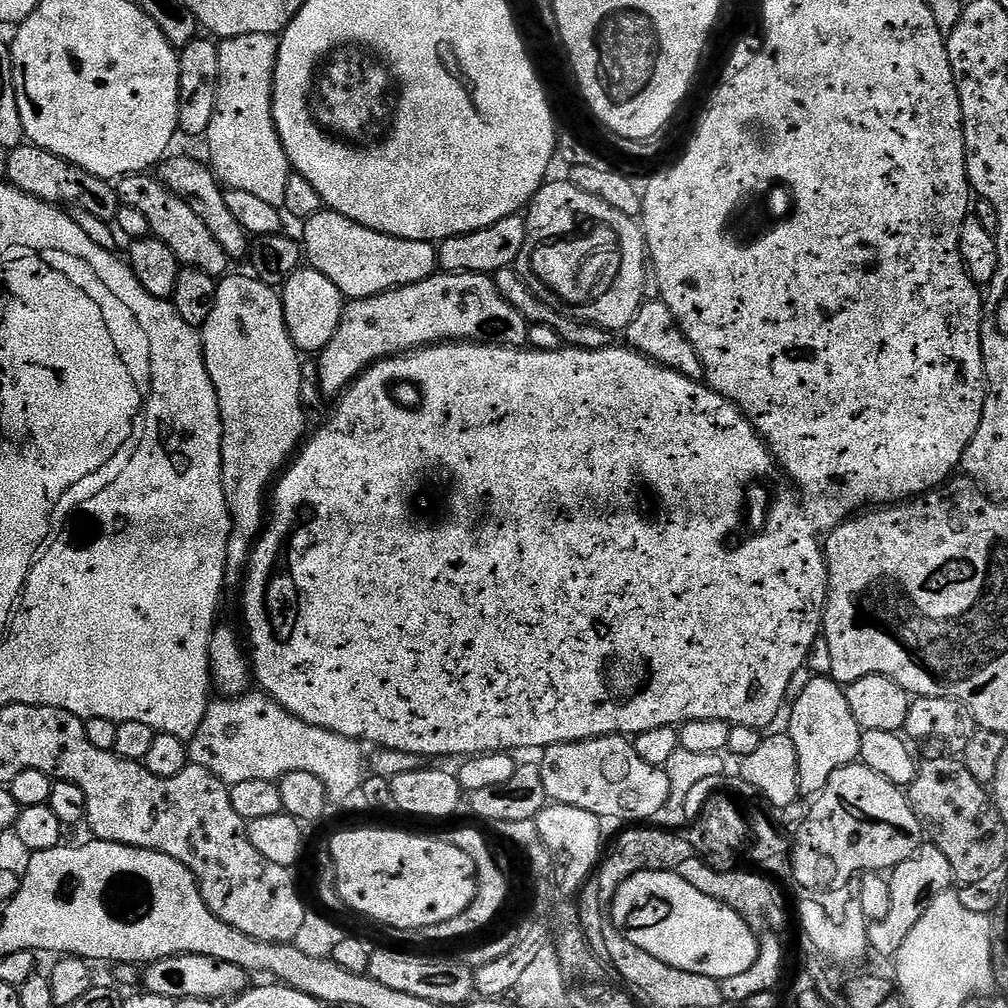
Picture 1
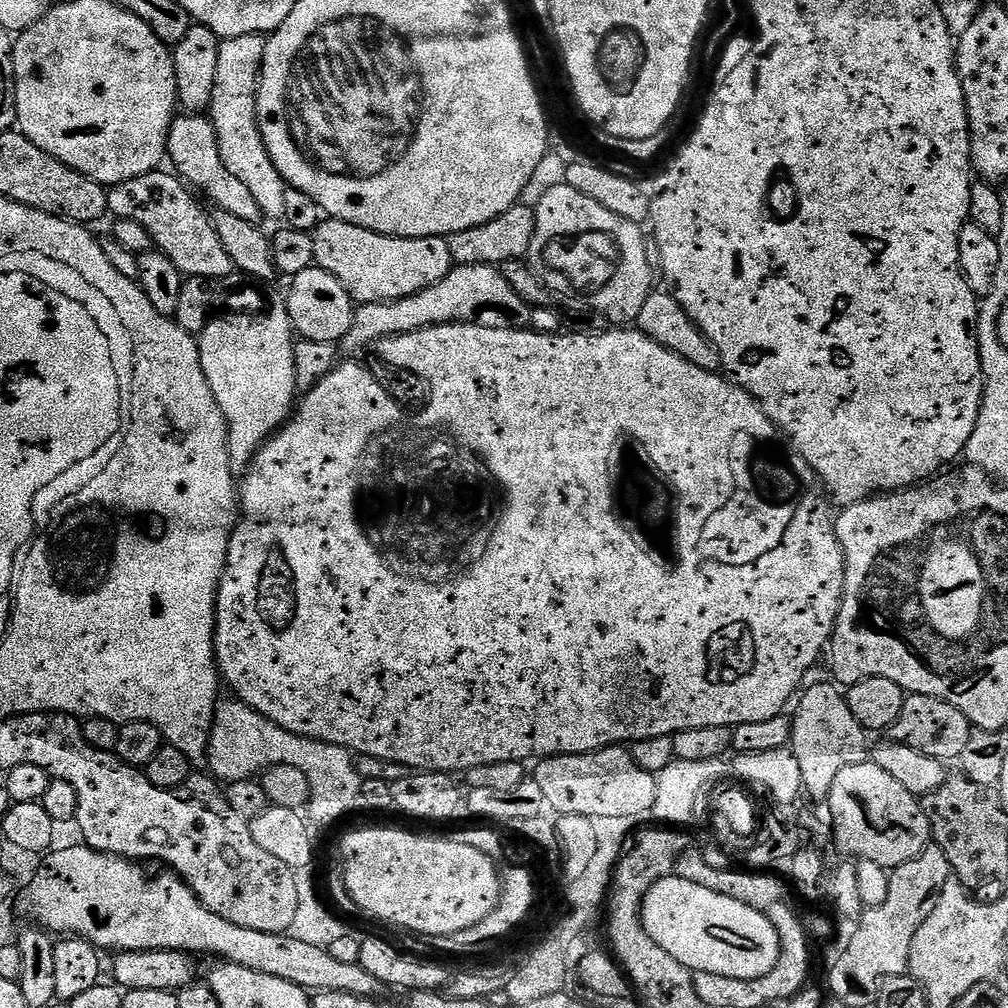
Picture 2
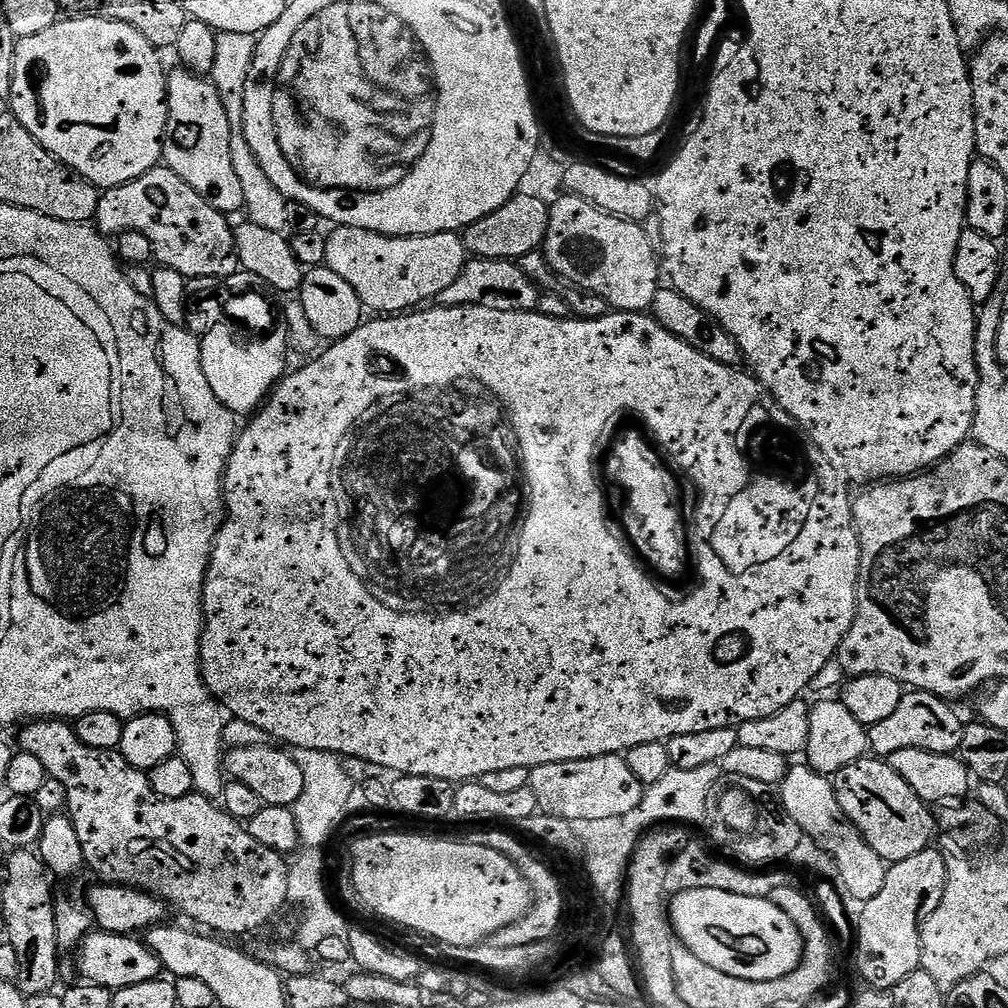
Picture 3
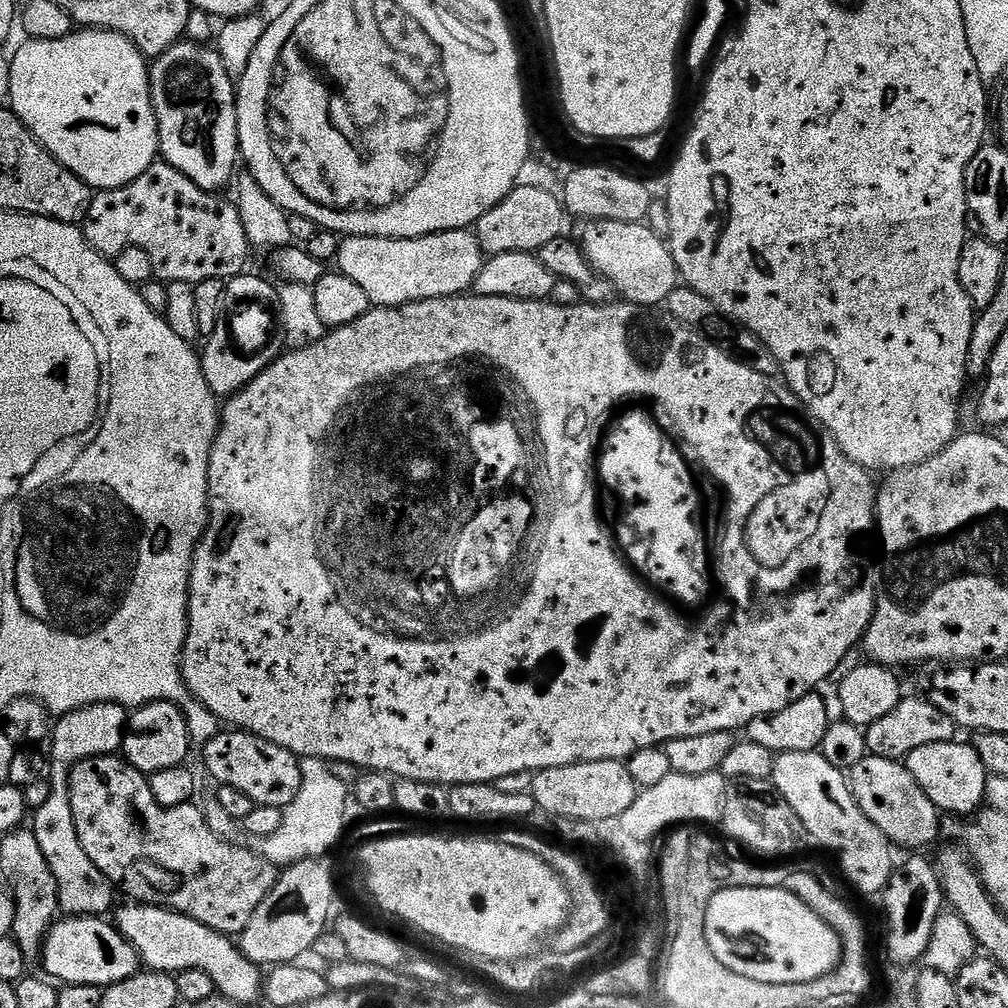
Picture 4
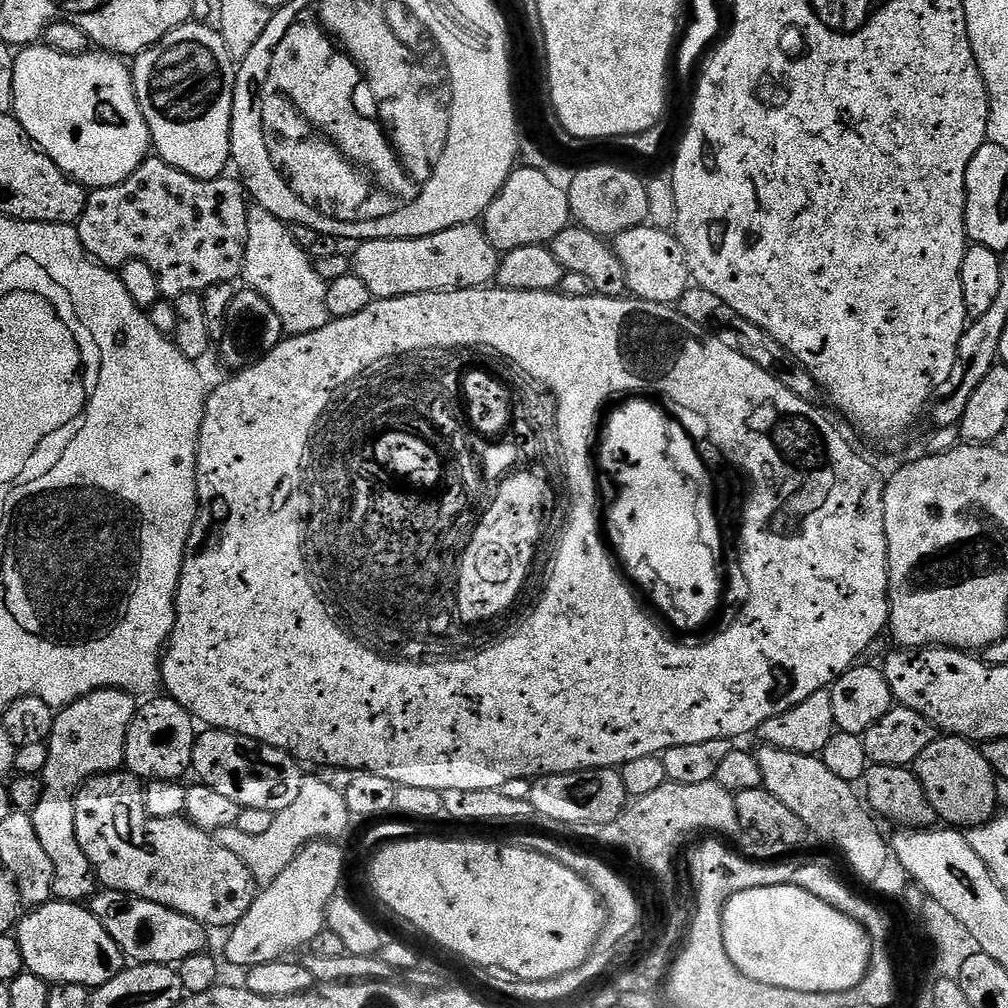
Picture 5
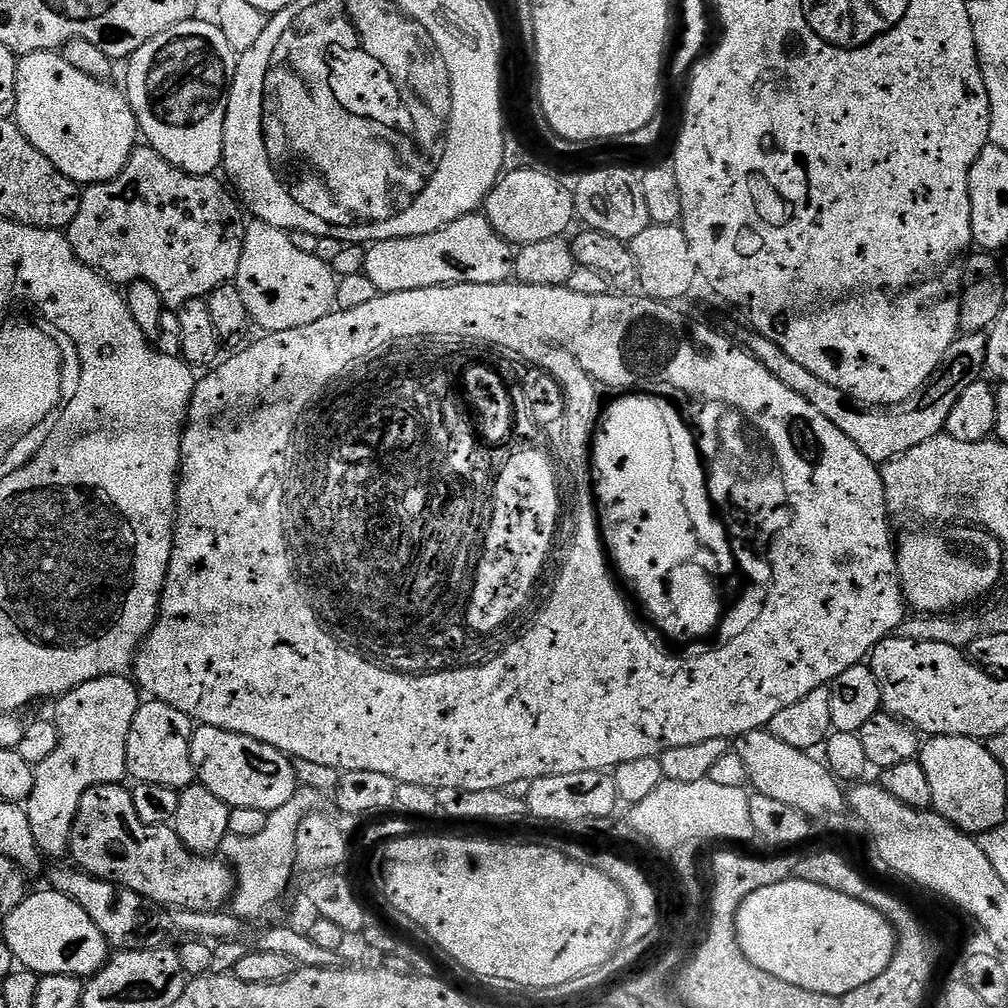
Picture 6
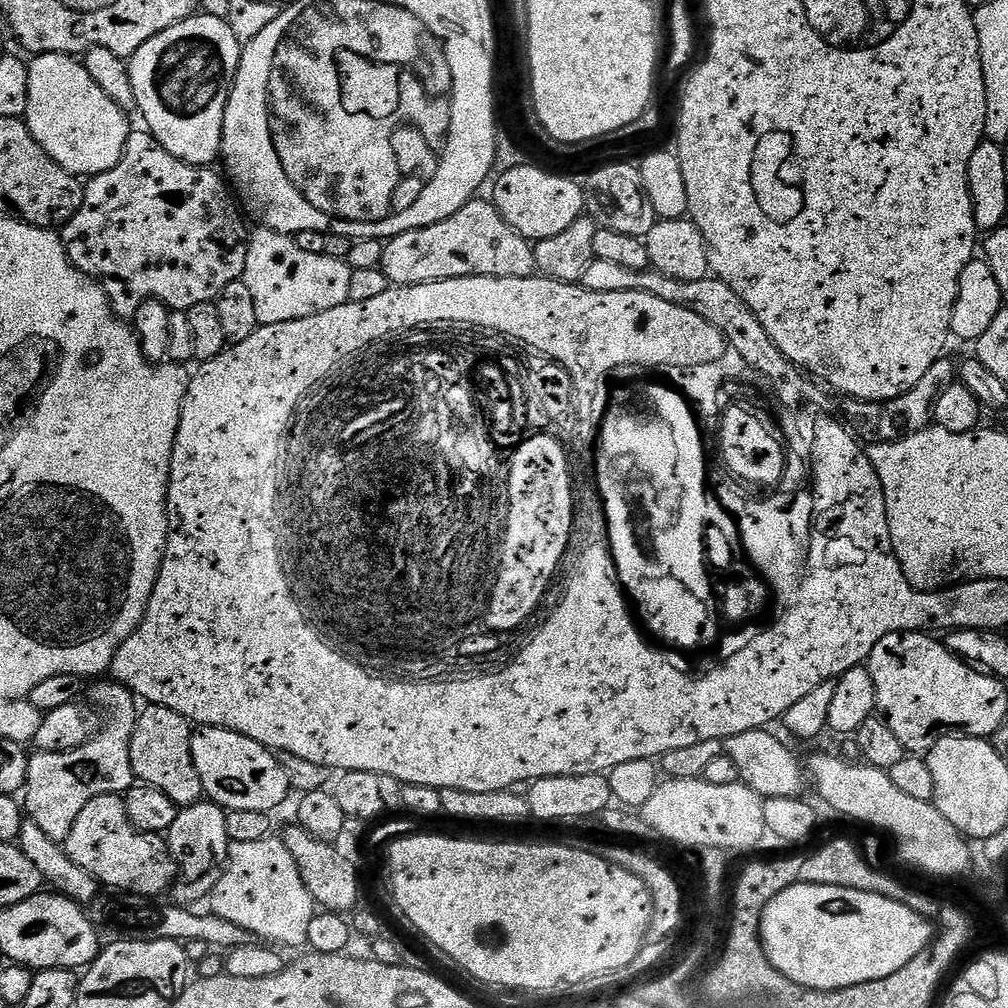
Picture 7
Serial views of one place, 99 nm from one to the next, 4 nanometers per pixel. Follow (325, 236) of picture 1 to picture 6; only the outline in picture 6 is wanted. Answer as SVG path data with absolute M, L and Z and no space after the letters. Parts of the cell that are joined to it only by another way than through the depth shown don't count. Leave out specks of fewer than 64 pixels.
M463 216L442 230L414 238L377 240L366 251L363 273L374 282L377 293L422 290L451 284L506 284L516 270L513 245L490 226L487 216Z

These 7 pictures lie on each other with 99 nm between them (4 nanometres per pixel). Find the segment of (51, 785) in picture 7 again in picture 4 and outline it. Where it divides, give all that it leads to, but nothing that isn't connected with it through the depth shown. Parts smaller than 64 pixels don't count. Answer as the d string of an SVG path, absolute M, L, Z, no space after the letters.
M107 700L101 704L80 706L78 710L68 712L59 717L51 729L52 760L50 756L50 767L46 776L52 782L52 789L46 803L41 808L35 809L30 827L38 838L38 846L42 846L42 858L46 858L50 874L54 874L54 882L58 886L59 911L65 917L103 917L104 911L108 907L109 909L113 907L112 883L106 878L106 874L102 874L102 870L98 870L98 866L94 866L94 862L90 862L90 854L86 854L86 850L82 850L82 842L78 842L78 830L74 826L74 810L70 806L68 793L68 775L78 762L95 756L111 756L119 753L124 747L124 733L128 726L129 715L129 709L123 708L120 704L111 704Z

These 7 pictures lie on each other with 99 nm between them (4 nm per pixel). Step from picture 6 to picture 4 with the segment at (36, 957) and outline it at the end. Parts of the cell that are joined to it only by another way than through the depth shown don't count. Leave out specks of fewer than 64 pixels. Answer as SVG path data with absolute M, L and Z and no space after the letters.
M69 916L60 918L48 929L48 937L44 939L44 951L42 953L42 965L53 981L65 984L85 984L86 986L98 986L108 988L111 984L122 982L141 971L140 955L126 942L126 938L118 931L115 923L98 916Z

